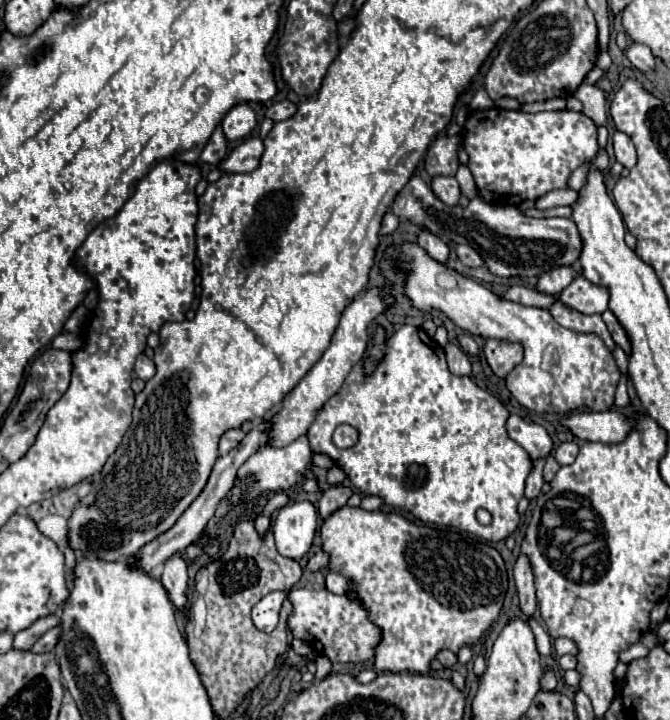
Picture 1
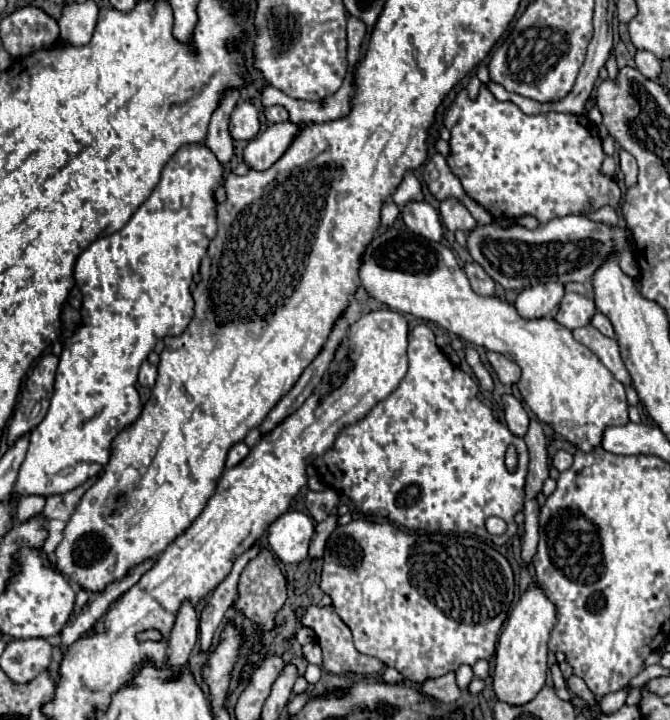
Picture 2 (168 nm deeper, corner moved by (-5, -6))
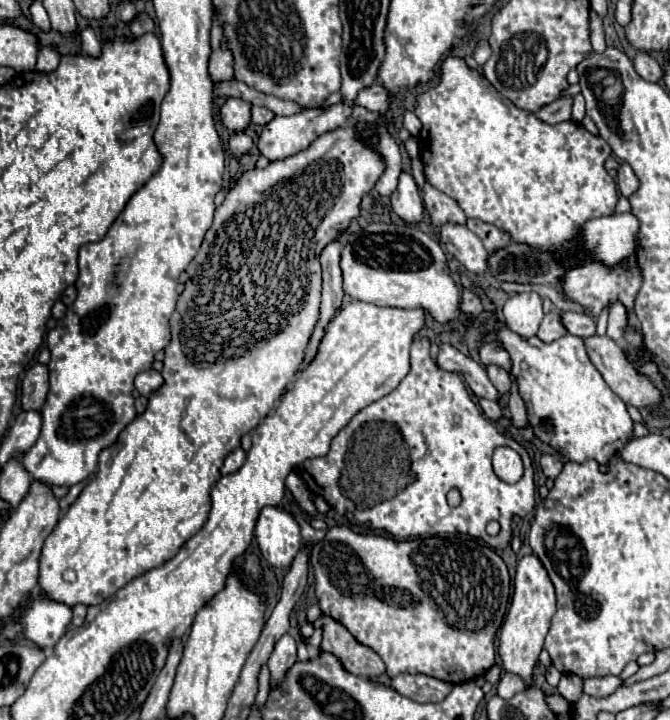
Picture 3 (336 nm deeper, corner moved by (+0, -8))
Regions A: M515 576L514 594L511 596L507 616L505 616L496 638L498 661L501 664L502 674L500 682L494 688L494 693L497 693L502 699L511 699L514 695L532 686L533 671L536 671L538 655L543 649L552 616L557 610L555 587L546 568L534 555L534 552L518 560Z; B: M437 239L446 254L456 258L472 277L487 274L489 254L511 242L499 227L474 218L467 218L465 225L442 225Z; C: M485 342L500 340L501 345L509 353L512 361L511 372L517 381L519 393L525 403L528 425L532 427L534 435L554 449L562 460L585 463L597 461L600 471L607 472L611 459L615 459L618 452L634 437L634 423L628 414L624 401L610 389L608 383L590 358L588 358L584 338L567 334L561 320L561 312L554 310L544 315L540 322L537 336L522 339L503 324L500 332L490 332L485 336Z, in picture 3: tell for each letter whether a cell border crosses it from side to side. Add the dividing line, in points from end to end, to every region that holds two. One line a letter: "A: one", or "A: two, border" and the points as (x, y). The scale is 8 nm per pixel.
A: two, border (502, 671), (517, 674), (525, 682), (531, 684)
B: two, border (465, 223), (481, 241), (488, 254)
C: two, border (567, 334), (550, 342), (544, 342), (537, 335)

